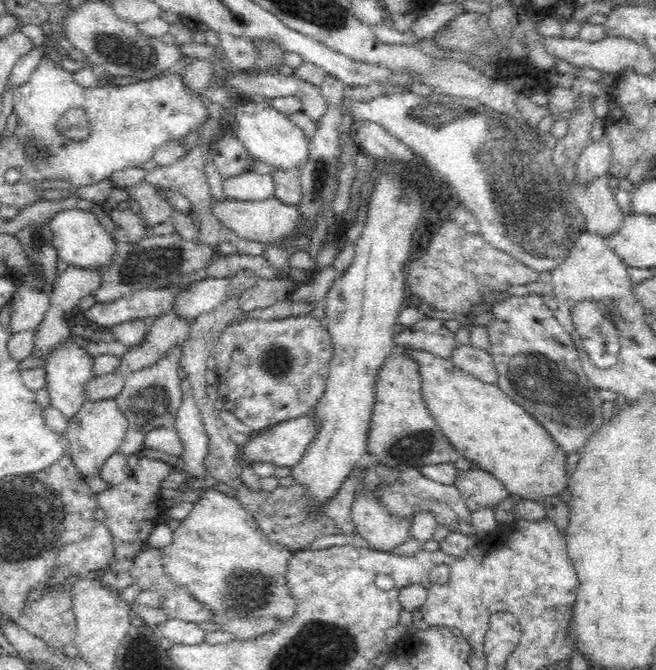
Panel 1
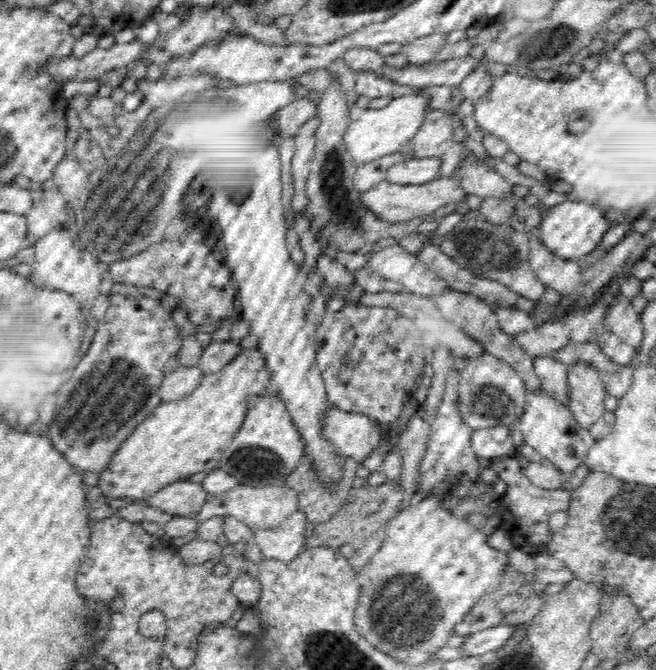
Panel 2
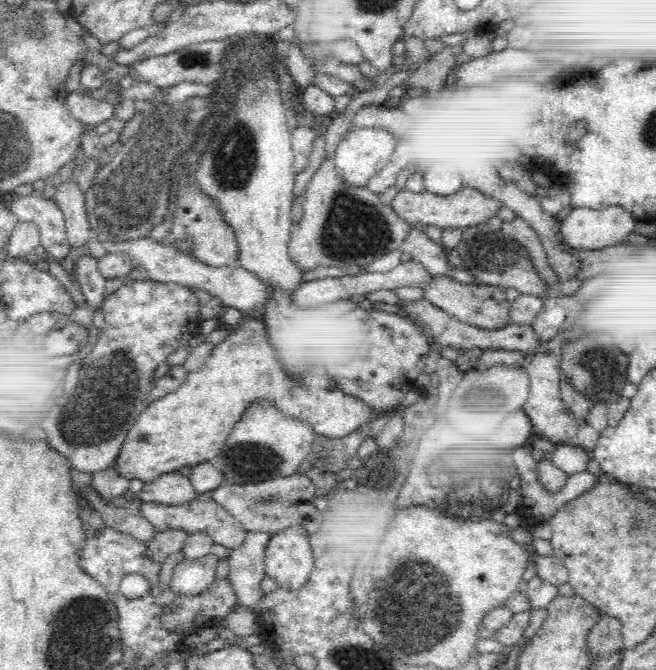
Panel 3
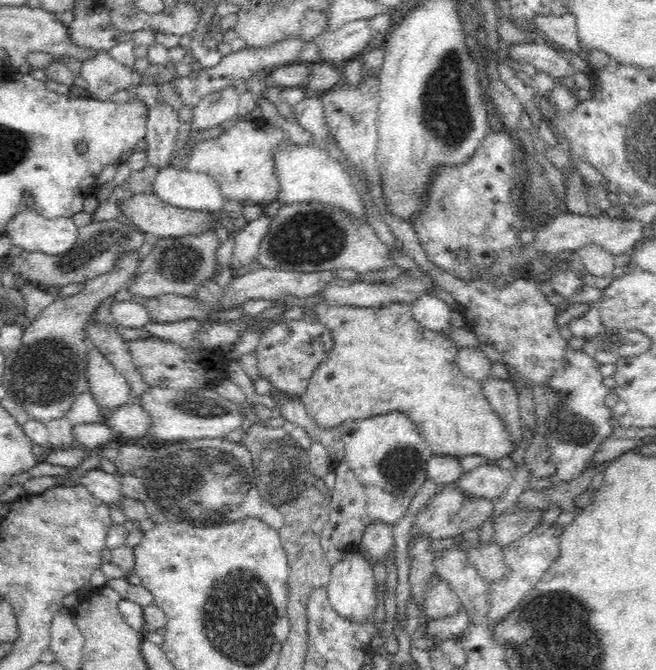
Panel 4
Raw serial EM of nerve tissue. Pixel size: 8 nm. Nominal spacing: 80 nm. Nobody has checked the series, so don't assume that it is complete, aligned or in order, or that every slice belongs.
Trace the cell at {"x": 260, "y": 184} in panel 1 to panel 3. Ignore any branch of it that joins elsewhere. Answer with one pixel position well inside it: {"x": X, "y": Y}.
{"x": 443, "y": 178}

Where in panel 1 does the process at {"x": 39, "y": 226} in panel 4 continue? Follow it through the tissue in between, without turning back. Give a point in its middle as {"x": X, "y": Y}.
{"x": 79, "y": 239}

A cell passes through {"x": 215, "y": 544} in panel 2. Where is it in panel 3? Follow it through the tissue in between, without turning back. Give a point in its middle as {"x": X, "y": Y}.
{"x": 191, "y": 578}

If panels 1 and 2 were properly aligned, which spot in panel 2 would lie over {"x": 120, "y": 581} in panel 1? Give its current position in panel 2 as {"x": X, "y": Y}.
{"x": 538, "y": 583}

